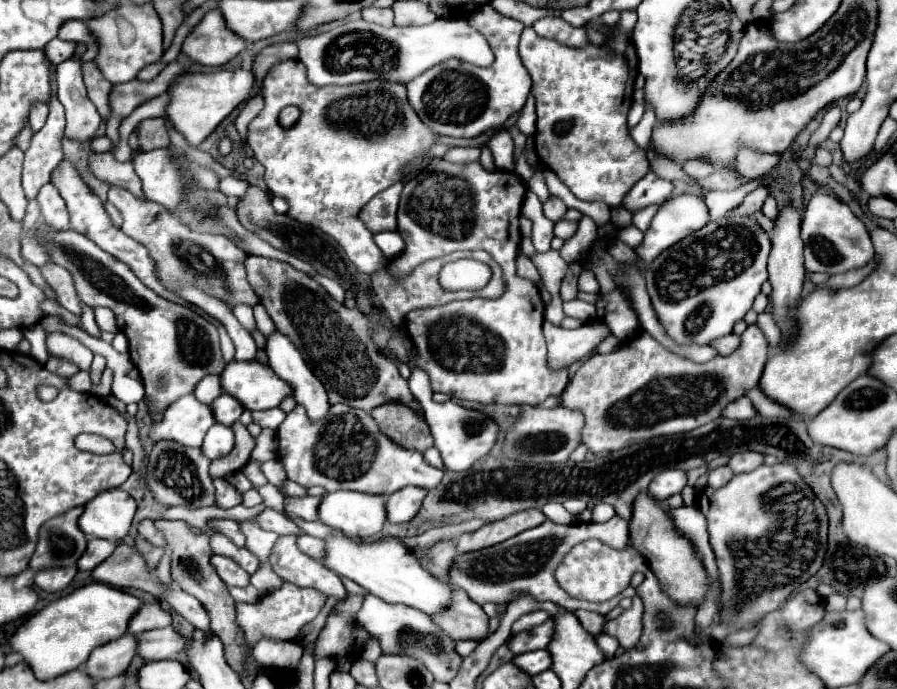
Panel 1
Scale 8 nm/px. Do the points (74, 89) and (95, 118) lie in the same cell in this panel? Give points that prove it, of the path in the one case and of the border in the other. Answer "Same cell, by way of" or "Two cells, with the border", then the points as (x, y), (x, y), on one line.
Same cell, by way of (78, 107)

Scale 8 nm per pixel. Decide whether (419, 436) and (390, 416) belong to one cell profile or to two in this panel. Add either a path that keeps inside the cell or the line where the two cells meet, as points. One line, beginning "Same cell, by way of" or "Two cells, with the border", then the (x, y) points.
Same cell, by way of (404, 432)

